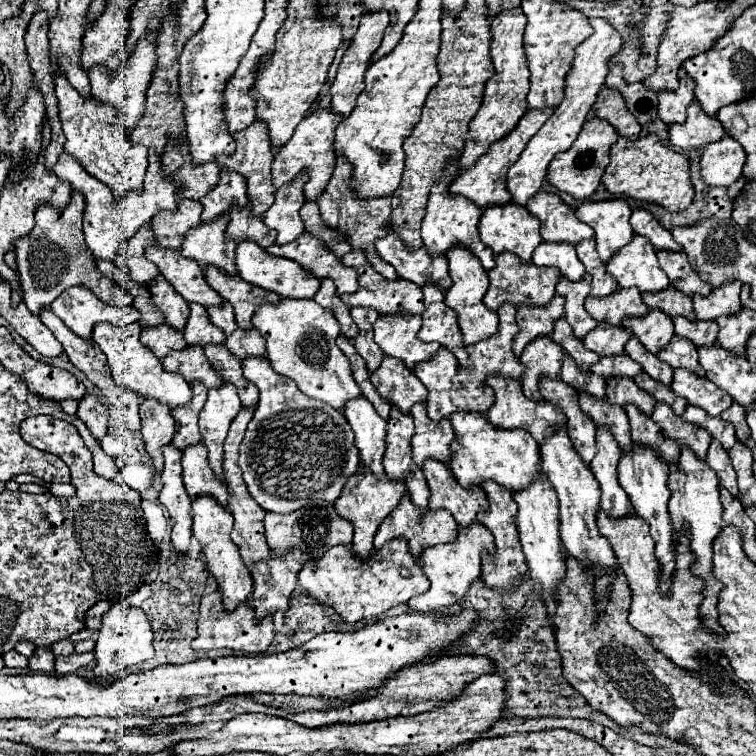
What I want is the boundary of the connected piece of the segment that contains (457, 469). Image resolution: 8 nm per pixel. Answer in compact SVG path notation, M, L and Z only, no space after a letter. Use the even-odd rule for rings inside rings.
M465 412L453 414L451 424L455 430L455 440L451 442L453 458L449 468L463 488L481 488L483 482L493 480L511 492L519 492L541 476L539 444L527 430L499 430L491 426L491 422L487 422L483 416Z

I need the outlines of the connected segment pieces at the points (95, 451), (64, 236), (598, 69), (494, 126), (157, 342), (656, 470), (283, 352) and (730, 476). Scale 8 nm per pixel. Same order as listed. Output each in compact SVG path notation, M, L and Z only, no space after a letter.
M61 410L61 418L69 420L69 424L73 424L73 426L77 428L77 432L81 434L87 450L91 450L95 474L99 474L99 476L103 476L103 478L115 478L115 476L119 474L119 466L115 464L115 460L113 460L111 456L107 456L107 454L101 450L99 442L91 436L91 432L87 430L87 426L85 426L77 416L67 416L63 410Z
M73 192L71 202L65 210L53 210L51 206L39 206L35 212L35 228L27 238L21 238L17 242L17 270L21 274L21 286L23 286L23 300L31 314L41 316L41 312L51 306L51 302L63 294L65 288L71 286L83 286L91 290L101 302L123 308L133 306L133 296L127 294L123 288L115 286L109 278L105 278L91 258L91 252L85 246L83 240L83 208L85 200L79 196L79 192Z
M589 18L589 22L593 26L593 34L583 44L579 44L575 48L573 66L565 78L565 96L563 96L561 104L549 116L545 126L527 142L519 160L507 172L507 188L509 188L511 200L517 206L525 206L525 202L529 202L539 192L539 188L545 180L545 174L547 174L547 166L553 160L553 156L557 152L565 152L575 142L575 138L581 132L581 126L585 122L585 116L597 98L597 92L605 84L605 76L609 70L607 62L613 54L619 52L621 44L623 44L619 32L609 22L605 22L603 18Z
M521 8L515 10L505 10L497 14L491 22L491 60L495 66L495 74L489 78L485 84L485 94L481 108L477 110L475 118L469 124L469 132L465 136L465 150L459 158L459 174L475 166L475 162L485 154L485 150L497 142L499 138L507 136L521 116L525 114L525 96L529 92L529 70L527 70L527 60L523 52L523 30L525 30L527 18L521 12Z
M161 324L161 326L155 326L155 328L145 328L141 332L141 342L143 342L143 346L149 346L149 350L159 360L163 360L165 354L169 354L169 352L187 348L187 342L185 342L183 334L173 330L167 324Z
M633 446L631 454L621 456L619 484L629 494L631 504L635 508L635 514L649 524L651 536L655 540L655 556L657 556L657 562L659 562L659 572L661 572L659 590L665 596L669 594L671 578L673 578L673 570L675 570L675 544L671 540L671 520L669 520L669 512L667 512L667 502L669 502L669 496L671 496L671 490L667 488L667 476L669 476L667 466L649 448Z
M285 298L277 306L261 306L253 316L253 326L267 340L267 360L277 374L283 374L299 386L309 398L327 402L331 408L345 412L349 400L361 396L357 382L351 376L347 356L337 348L335 340L341 334L339 322L313 300Z
M711 442L709 446L709 454L707 454L707 464L711 466L711 470L715 470L717 478L719 478L719 484L723 488L729 490L729 494L733 498L739 496L737 492L737 478L735 478L735 470L731 466L731 460L729 460L729 454L723 450L723 446L719 446L719 442Z

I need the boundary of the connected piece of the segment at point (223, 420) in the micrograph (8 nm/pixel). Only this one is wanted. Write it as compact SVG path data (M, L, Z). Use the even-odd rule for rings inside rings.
M223 384L217 390L209 390L209 398L207 398L205 408L203 408L201 416L199 416L199 430L201 430L201 436L203 436L203 444L209 450L209 466L213 470L213 474L217 476L217 480L221 480L221 482L225 482L223 468L221 468L223 466L223 442L227 438L227 430L229 430L233 418L239 414L241 408L243 406L239 402L239 396L237 396L235 386L233 384Z

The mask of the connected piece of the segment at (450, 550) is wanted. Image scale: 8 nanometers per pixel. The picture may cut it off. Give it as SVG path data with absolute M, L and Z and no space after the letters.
M473 522L469 528L459 528L459 536L455 544L439 544L427 548L427 552L421 554L421 568L425 576L431 582L431 588L427 594L411 598L407 606L415 612L435 612L435 610L447 610L453 604L459 604L465 600L465 594L469 592L471 584L481 578L481 566L483 566L483 552L487 552L491 558L495 556L495 542L493 534L479 522Z

